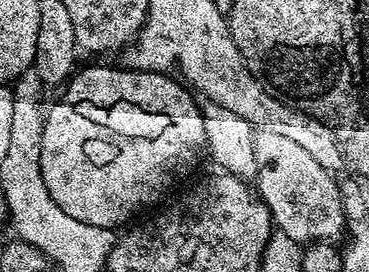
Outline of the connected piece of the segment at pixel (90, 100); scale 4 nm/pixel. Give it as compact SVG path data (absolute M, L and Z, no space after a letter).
M85 67L81 72L78 70L68 80L69 88L62 93L61 100L53 108L45 111L45 124L41 134L41 176L43 185L47 185L47 193L51 193L51 201L55 201L55 205L59 205L59 209L63 209L67 217L75 217L75 221L110 229L117 229L120 223L127 222L136 211L151 206L172 185L173 178L180 173L181 167L187 166L197 154L202 154L206 146L202 108L197 108L198 100L176 78L168 79L168 74L155 71L135 71L118 67Z

